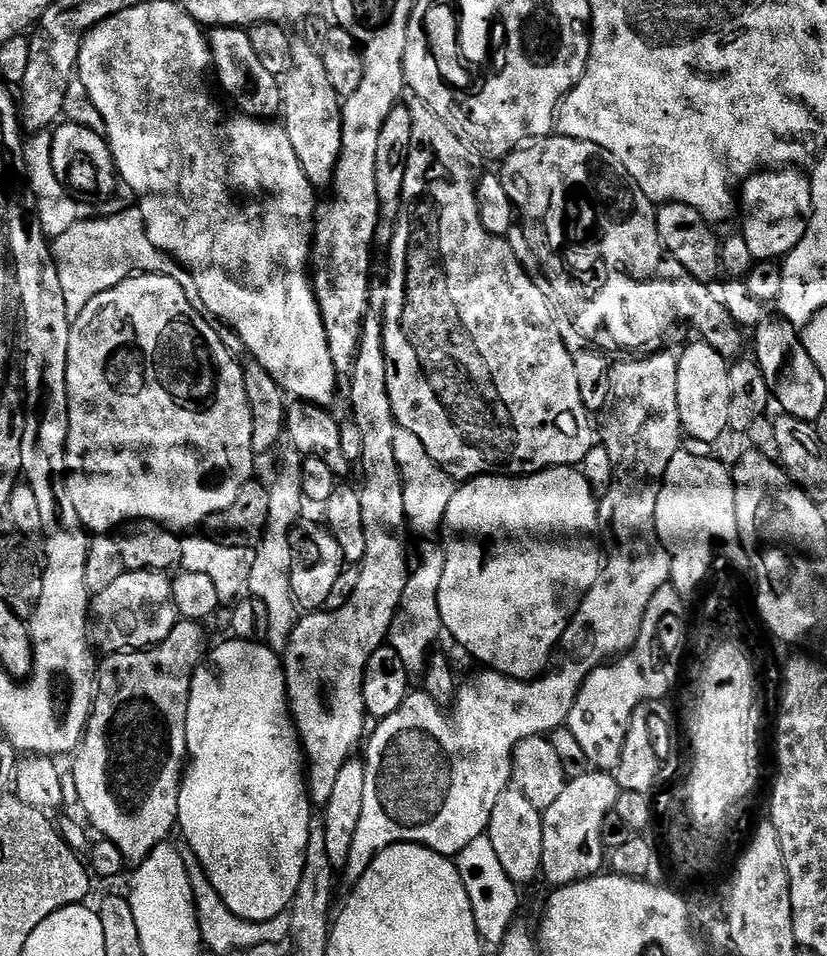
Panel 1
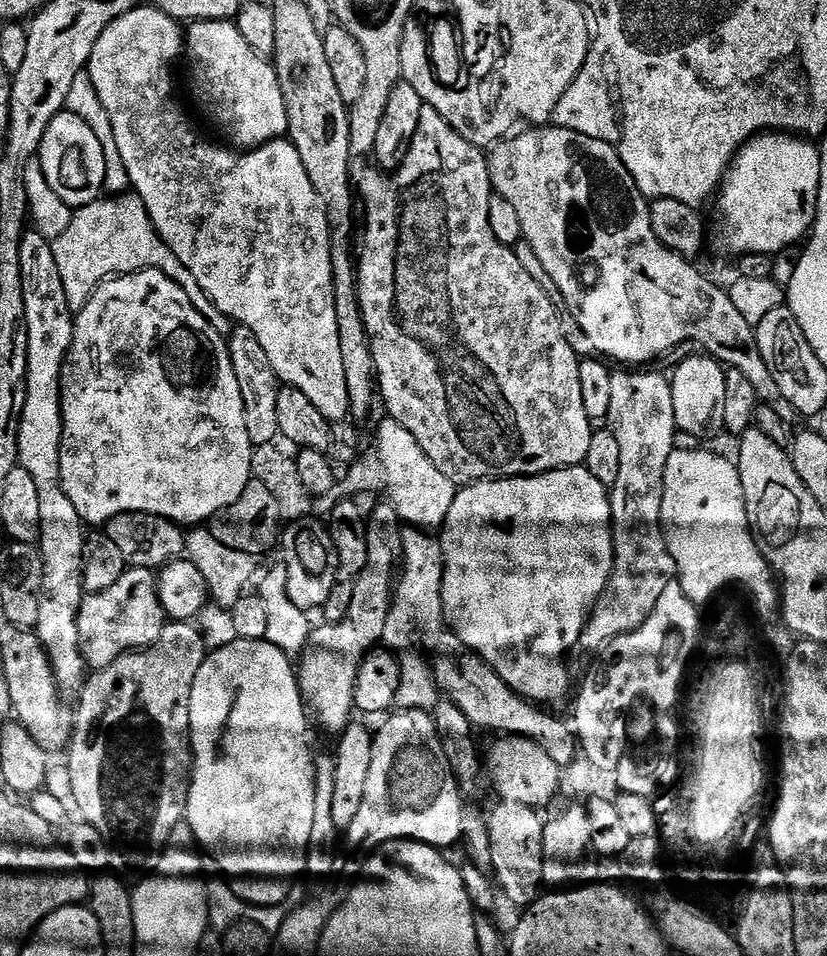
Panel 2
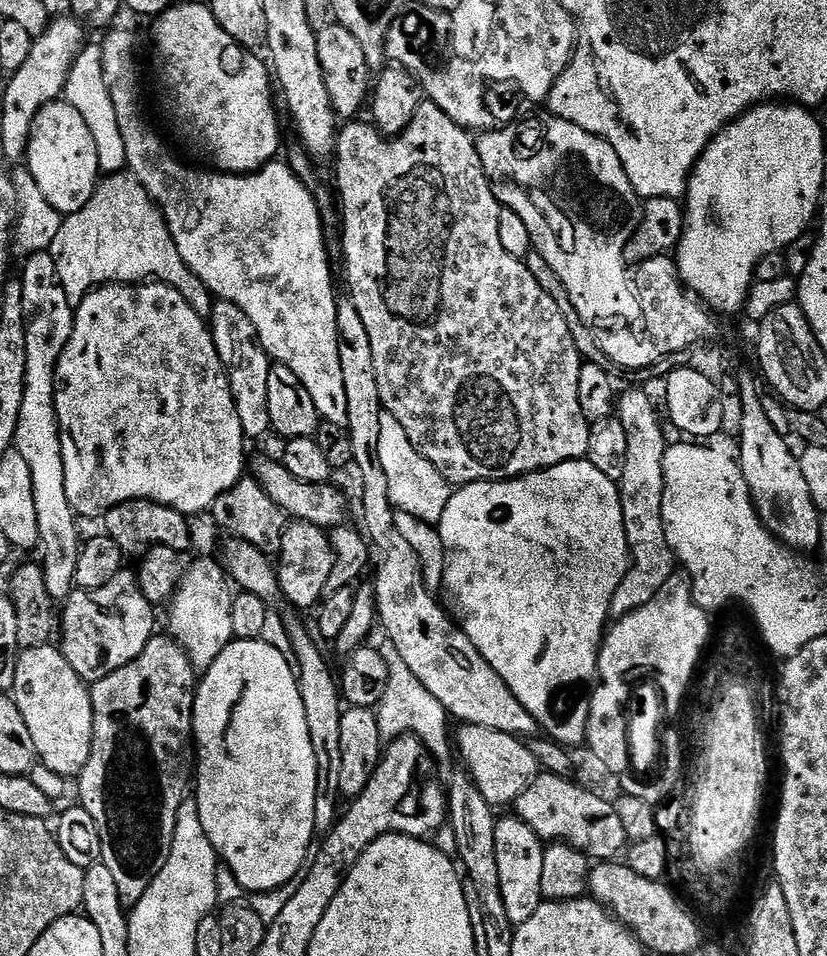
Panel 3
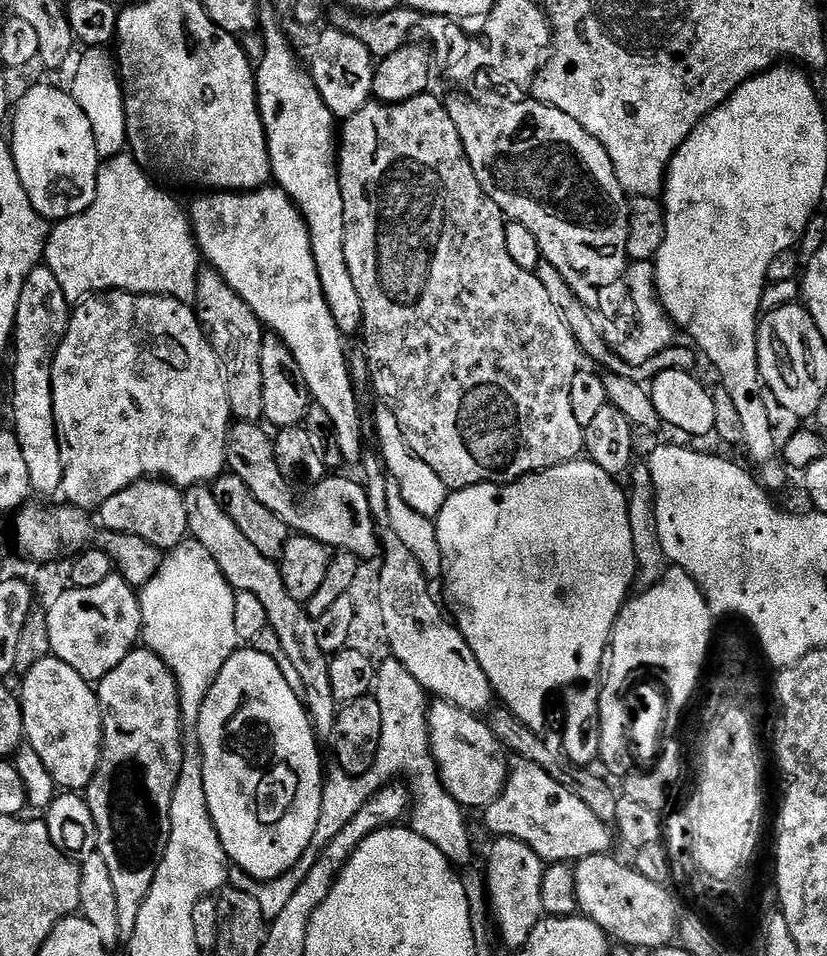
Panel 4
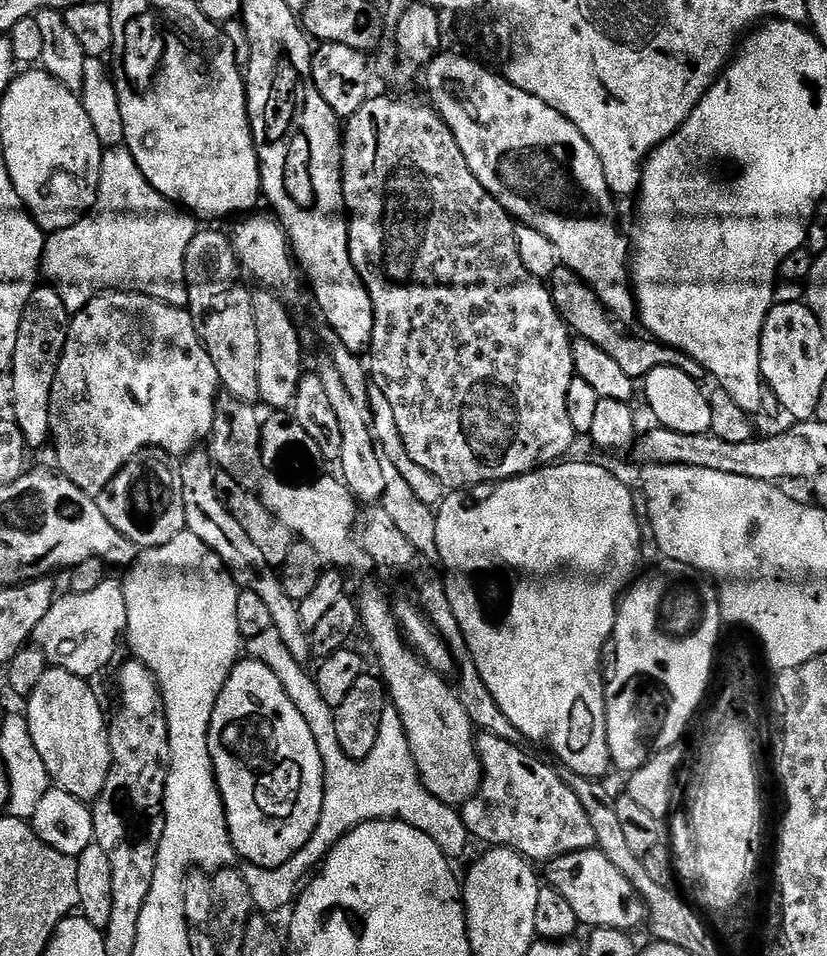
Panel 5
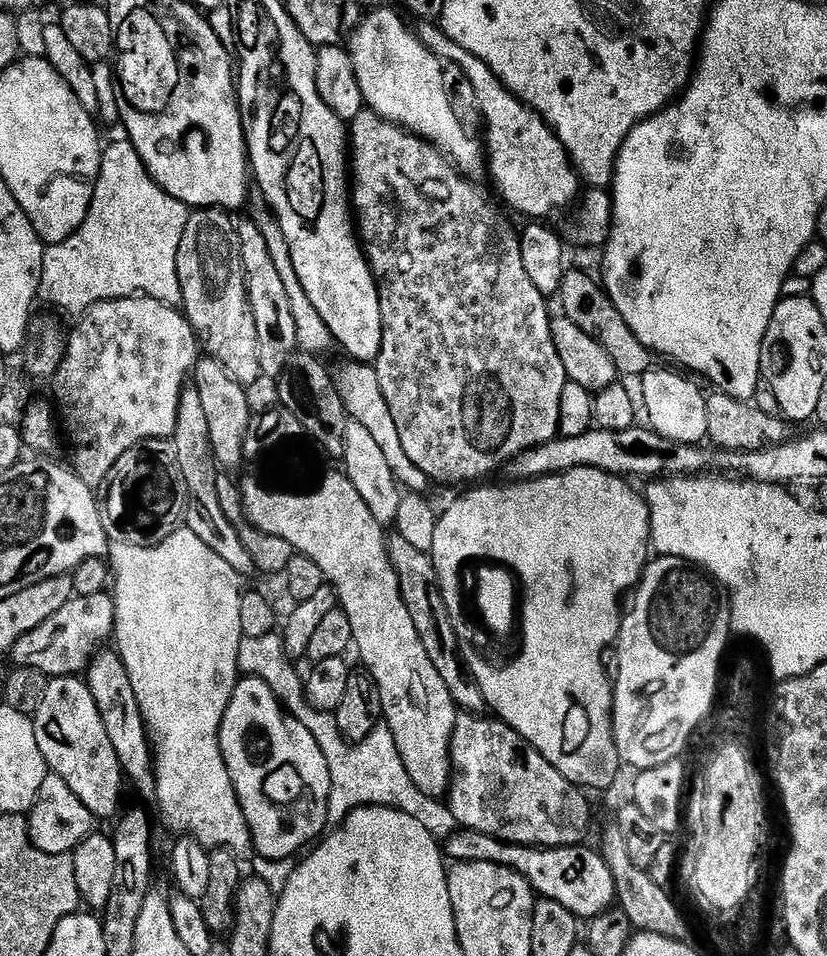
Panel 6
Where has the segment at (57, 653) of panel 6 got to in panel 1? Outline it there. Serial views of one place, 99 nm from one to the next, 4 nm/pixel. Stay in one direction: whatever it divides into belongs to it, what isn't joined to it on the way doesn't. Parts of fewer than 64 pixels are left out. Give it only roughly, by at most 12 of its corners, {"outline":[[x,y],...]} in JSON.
{"outline":[[125,571],[90,604],[101,653],[161,644],[168,572]]}

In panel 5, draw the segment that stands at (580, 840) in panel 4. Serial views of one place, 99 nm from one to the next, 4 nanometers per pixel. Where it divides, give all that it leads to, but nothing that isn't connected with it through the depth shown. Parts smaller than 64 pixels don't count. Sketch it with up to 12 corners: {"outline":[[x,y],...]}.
{"outline":[[480,732],[469,837],[551,862],[596,848],[563,775]]}

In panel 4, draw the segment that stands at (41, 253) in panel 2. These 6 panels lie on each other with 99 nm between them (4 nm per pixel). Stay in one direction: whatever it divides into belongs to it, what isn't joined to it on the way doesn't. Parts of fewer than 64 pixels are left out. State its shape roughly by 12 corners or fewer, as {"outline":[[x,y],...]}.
{"outline":[[54,270],[24,280],[12,420],[33,493],[64,483],[52,363],[70,302]]}

